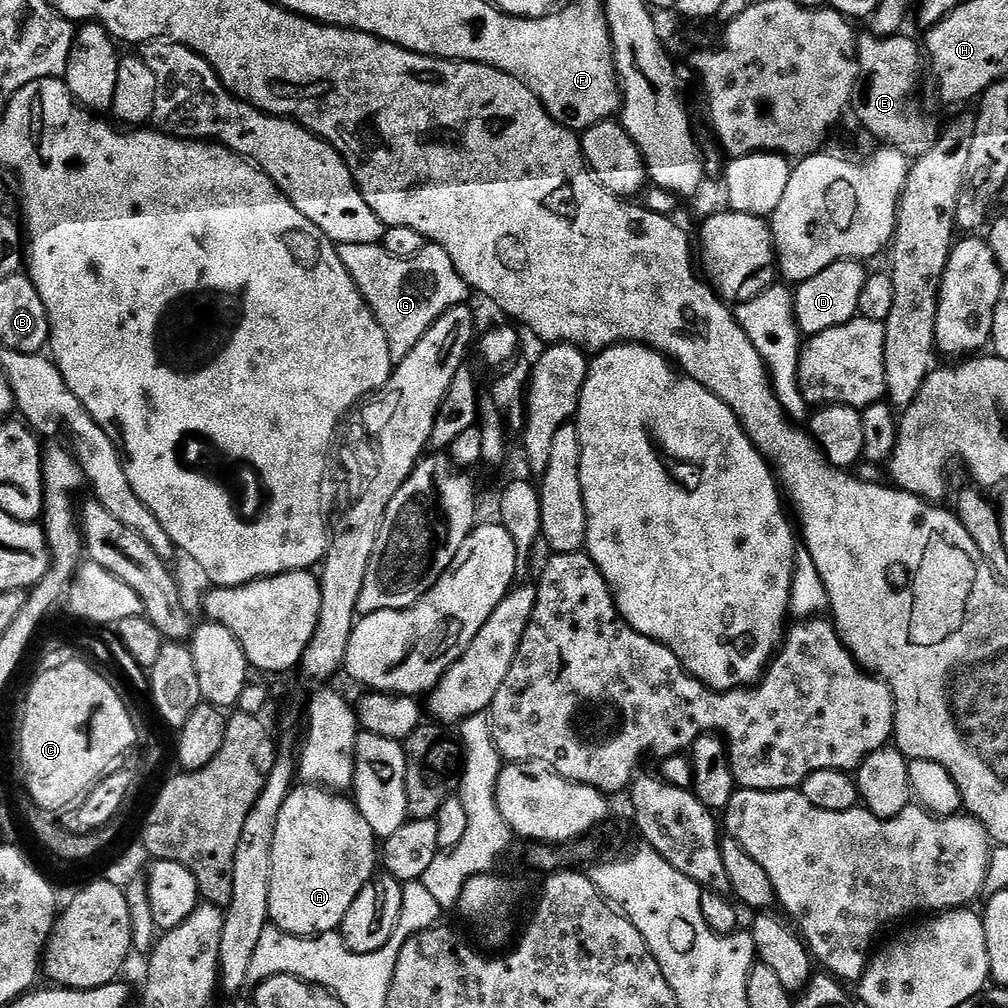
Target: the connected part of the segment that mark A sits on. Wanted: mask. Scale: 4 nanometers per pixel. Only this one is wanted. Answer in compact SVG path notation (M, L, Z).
M296 786L286 798L282 814L278 814L278 826L274 830L274 870L270 874L268 918L284 932L295 936L321 936L324 932L337 931L354 898L358 898L358 894L362 894L364 887L377 875L378 838L355 803L340 796L343 795L323 786Z

